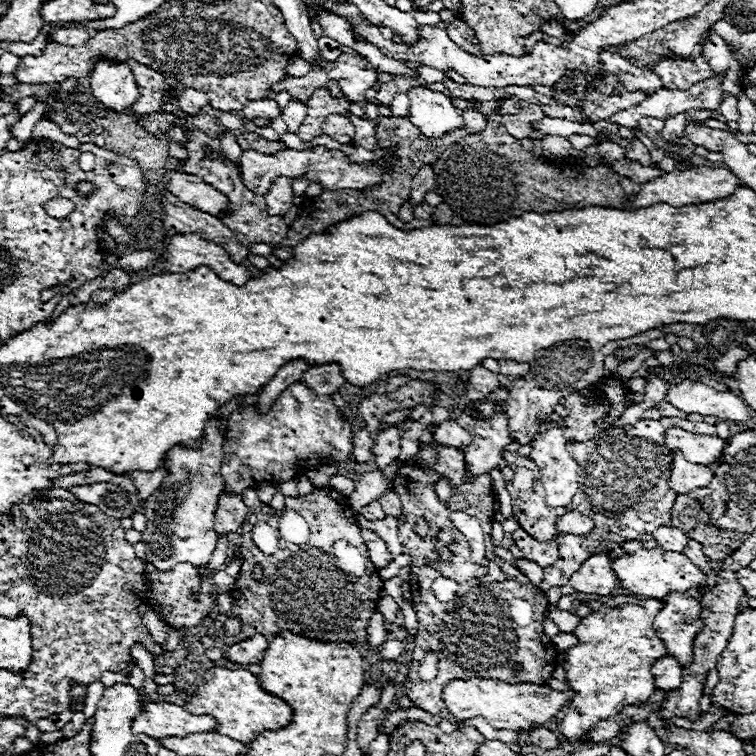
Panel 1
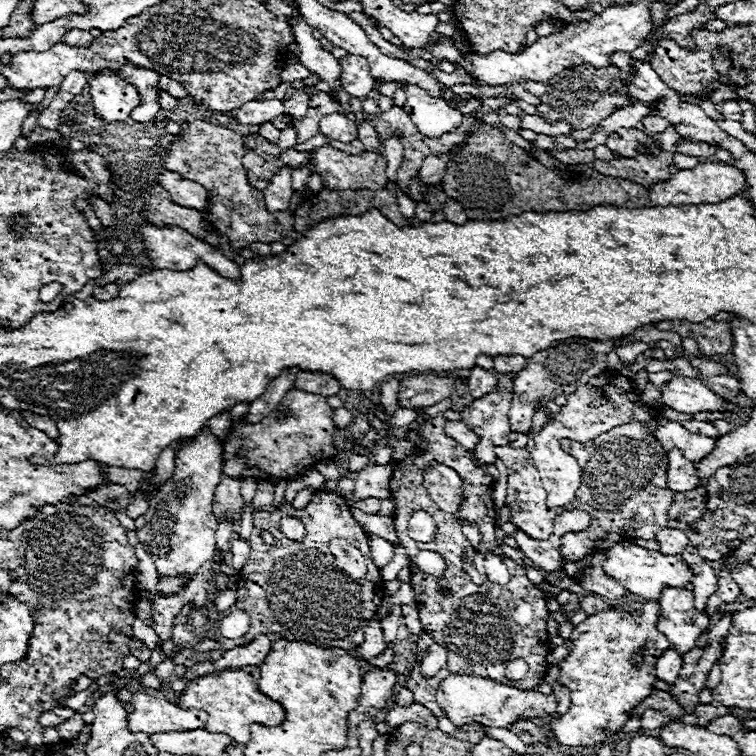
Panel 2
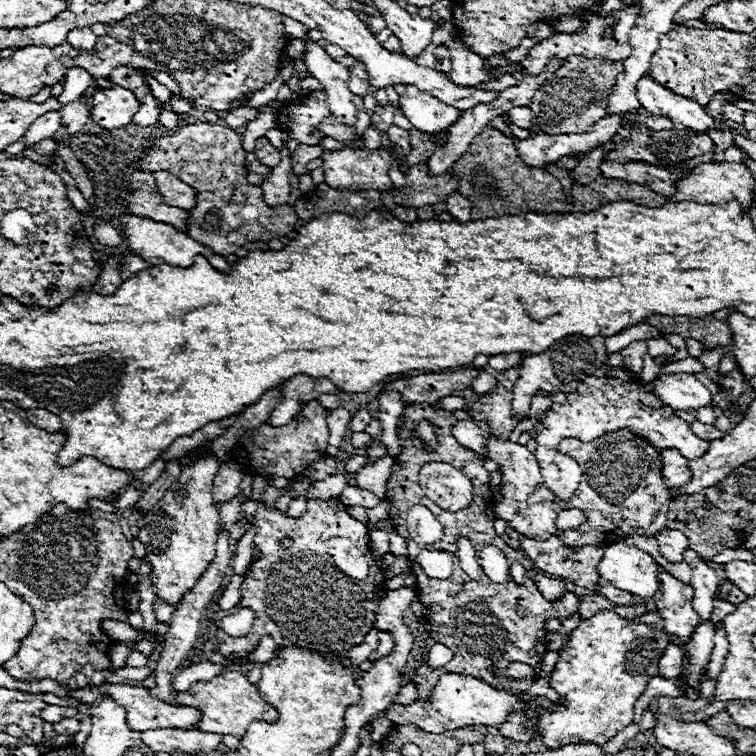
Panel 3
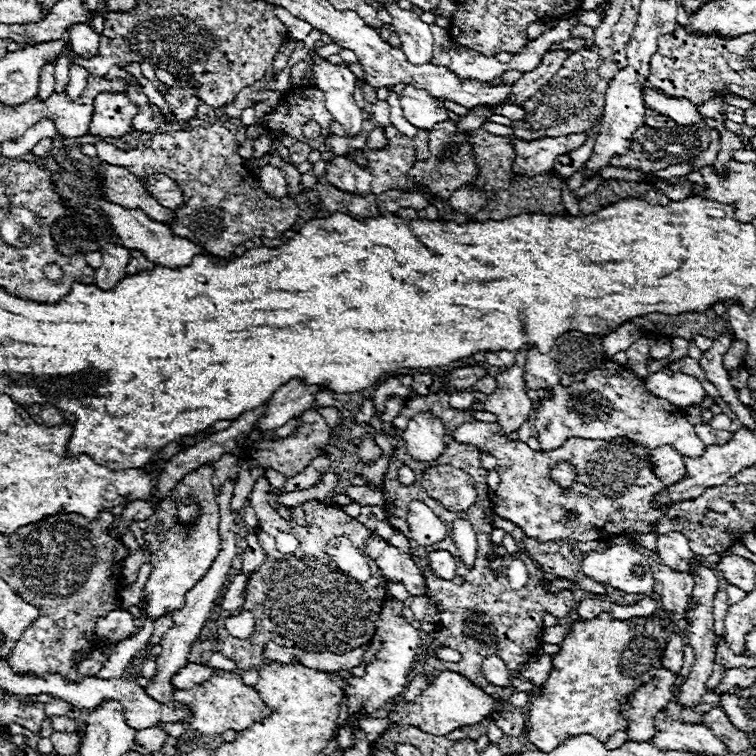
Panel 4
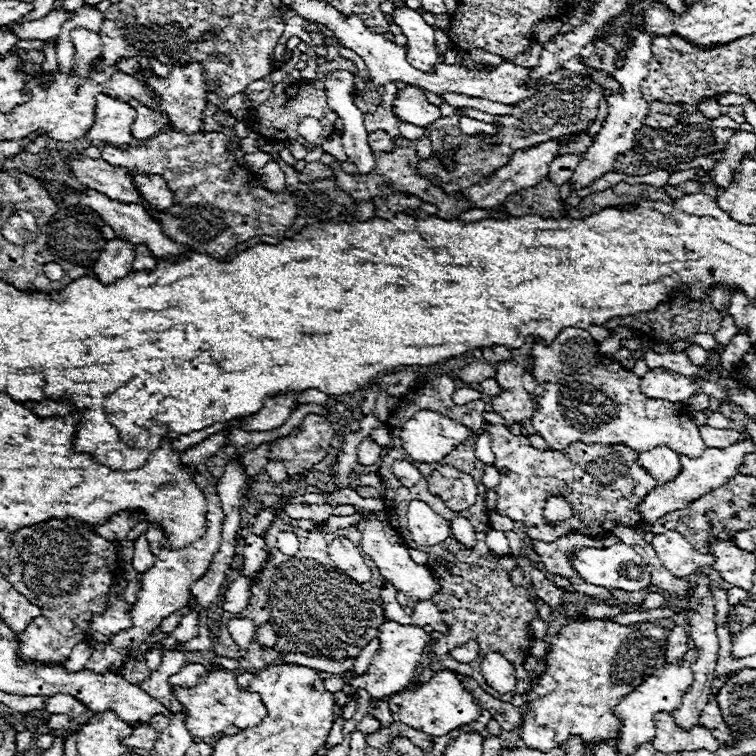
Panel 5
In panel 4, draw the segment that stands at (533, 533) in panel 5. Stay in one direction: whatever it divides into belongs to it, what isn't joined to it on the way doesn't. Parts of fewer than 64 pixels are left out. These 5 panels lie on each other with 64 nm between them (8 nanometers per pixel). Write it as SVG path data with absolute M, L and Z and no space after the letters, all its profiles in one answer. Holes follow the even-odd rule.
M432 414L414 416L402 432L404 446L418 460L434 460L444 452L444 424ZM466 422L460 424L454 430L454 438L460 444L468 444L468 446L476 446L478 450L484 450L488 454L492 454L498 460L496 472L500 474L500 486L496 490L496 506L494 512L500 518L506 518L510 522L514 522L518 528L522 528L522 532L528 538L536 538L540 542L548 542L548 540L578 540L578 542L588 542L588 540L604 540L610 542L614 536L622 536L622 534L650 534L654 532L656 524L660 518L664 518L666 514L666 506L656 508L654 506L654 494L660 494L664 490L664 484L656 478L654 474L654 466L648 460L650 450L628 440L628 438L612 438L612 440L582 440L582 438L568 438L560 448L552 450L552 452L536 452L532 448L528 448L528 444L520 442L520 440L510 440L508 436L502 434L500 426L492 424L492 422ZM560 460L568 460L578 468L578 476L576 476L576 484L570 490L562 490L558 488L548 472L550 466L554 462ZM574 510L578 514L578 518L574 522L568 522L564 512Z

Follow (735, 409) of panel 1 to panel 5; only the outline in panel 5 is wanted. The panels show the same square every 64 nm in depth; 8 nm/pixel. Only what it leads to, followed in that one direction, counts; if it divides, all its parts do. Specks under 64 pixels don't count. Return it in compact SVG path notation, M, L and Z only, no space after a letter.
M654 368L642 376L640 390L648 398L662 398L684 404L688 398L700 392L700 386L692 378L676 374L668 368Z

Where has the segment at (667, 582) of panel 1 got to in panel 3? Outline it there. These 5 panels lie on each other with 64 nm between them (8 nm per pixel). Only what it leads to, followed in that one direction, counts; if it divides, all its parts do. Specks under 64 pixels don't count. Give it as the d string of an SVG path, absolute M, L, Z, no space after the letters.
M624 542L608 546L598 562L602 578L644 600L652 600L658 592L658 568L660 564L648 552Z

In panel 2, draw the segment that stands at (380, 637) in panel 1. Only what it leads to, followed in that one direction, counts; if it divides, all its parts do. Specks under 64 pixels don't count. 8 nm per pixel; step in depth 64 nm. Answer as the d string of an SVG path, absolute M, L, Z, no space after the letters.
M374 616L370 620L370 624L366 626L366 640L362 646L358 646L358 656L362 660L370 660L370 658L376 658L382 650L384 650L384 634L382 634L382 628L380 628L380 620Z

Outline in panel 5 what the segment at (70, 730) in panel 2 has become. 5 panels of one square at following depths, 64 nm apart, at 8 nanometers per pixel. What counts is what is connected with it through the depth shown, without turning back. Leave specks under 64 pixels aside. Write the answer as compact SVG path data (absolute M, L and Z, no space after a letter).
M52 714L48 720L48 726L52 730L72 730L72 720L66 714Z

